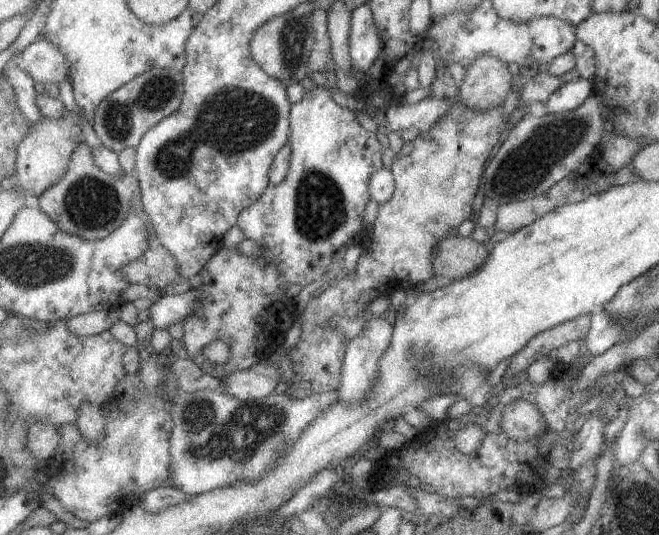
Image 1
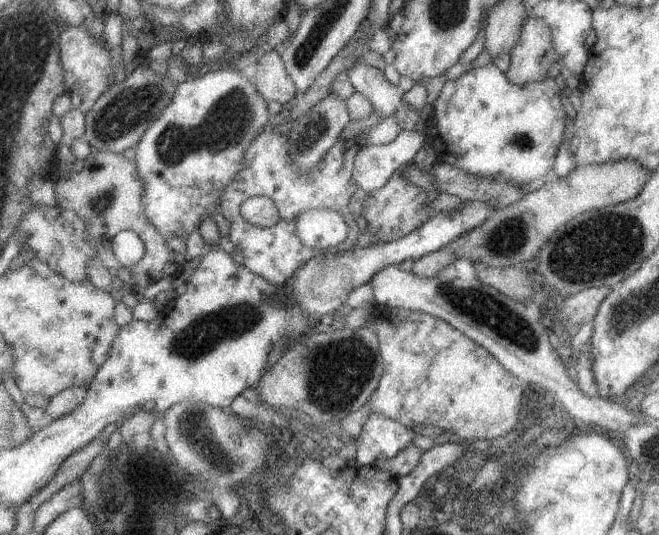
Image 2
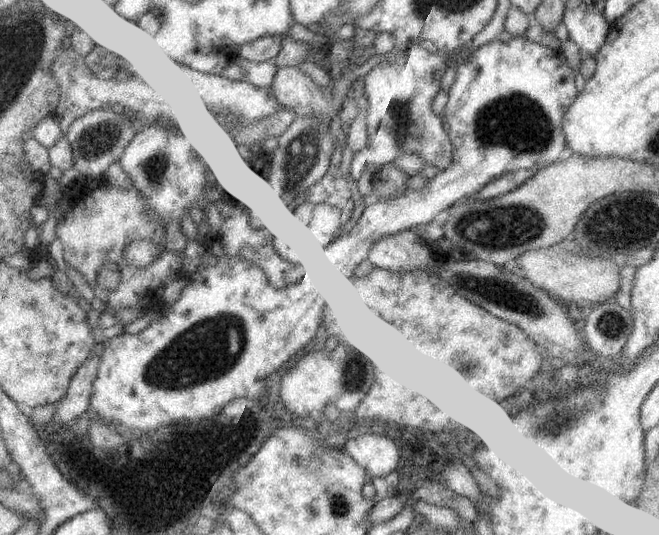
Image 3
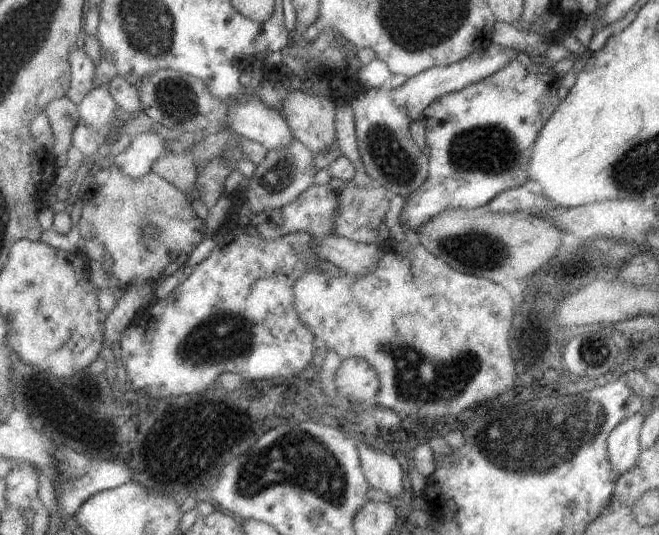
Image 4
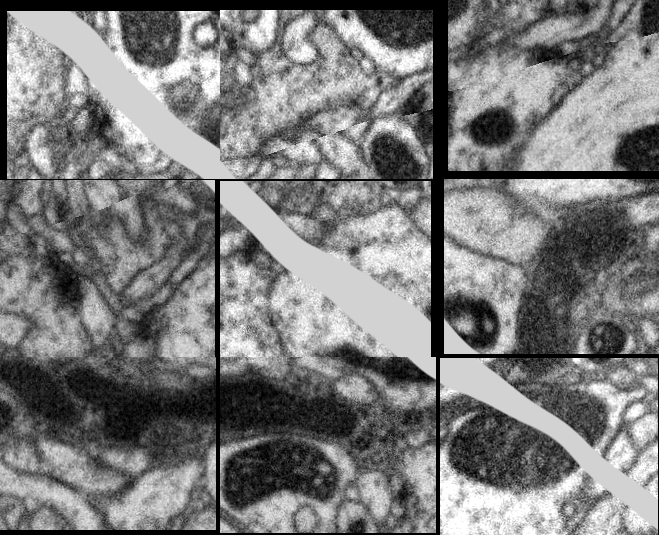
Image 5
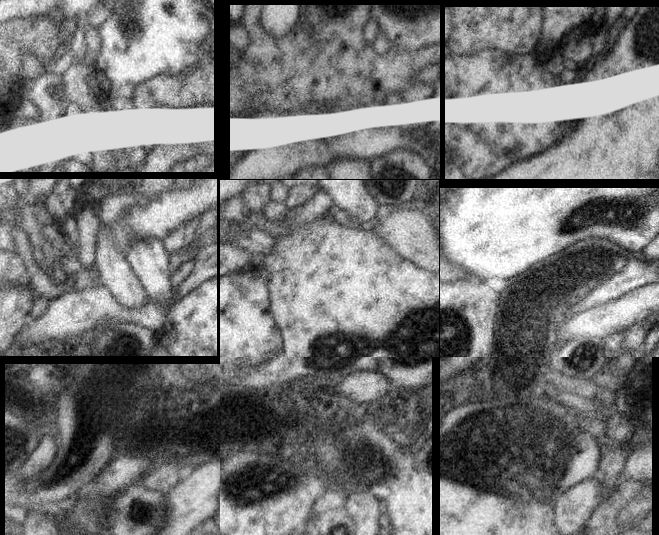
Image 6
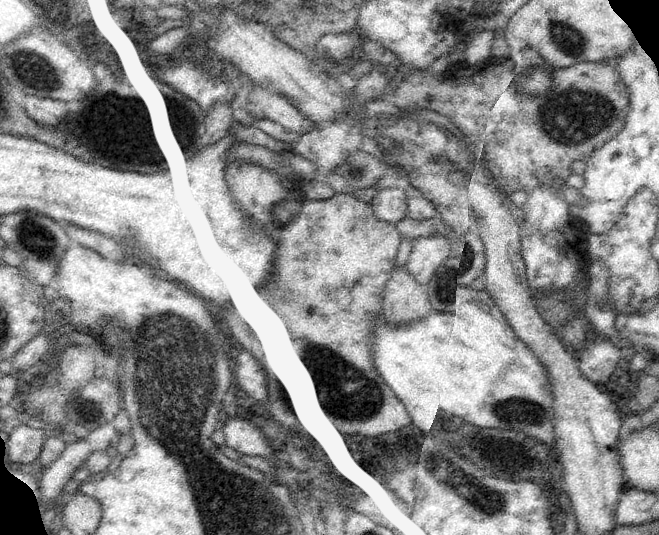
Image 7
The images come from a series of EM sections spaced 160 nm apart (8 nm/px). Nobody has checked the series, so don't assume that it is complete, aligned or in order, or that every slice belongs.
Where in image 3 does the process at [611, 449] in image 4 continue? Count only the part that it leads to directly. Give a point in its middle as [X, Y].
[653, 410]

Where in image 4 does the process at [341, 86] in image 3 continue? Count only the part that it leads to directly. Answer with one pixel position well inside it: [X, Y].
[311, 118]

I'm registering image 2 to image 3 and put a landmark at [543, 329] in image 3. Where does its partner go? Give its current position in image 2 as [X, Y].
[522, 356]

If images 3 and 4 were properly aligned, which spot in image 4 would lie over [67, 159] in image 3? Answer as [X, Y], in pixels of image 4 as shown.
[84, 137]

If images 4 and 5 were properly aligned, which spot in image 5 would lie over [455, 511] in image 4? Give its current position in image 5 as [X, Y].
[452, 521]

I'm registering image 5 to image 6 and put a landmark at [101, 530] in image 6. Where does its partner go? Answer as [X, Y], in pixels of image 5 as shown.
[95, 504]

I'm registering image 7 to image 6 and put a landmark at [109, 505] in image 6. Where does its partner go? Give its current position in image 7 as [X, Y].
[18, 189]

